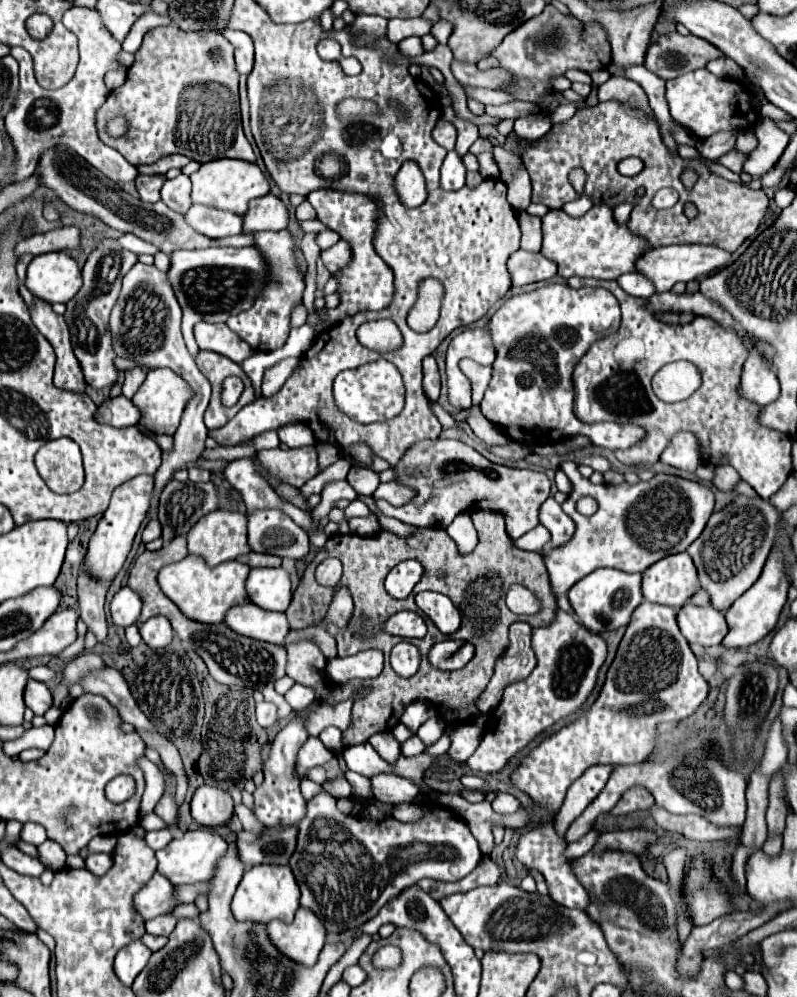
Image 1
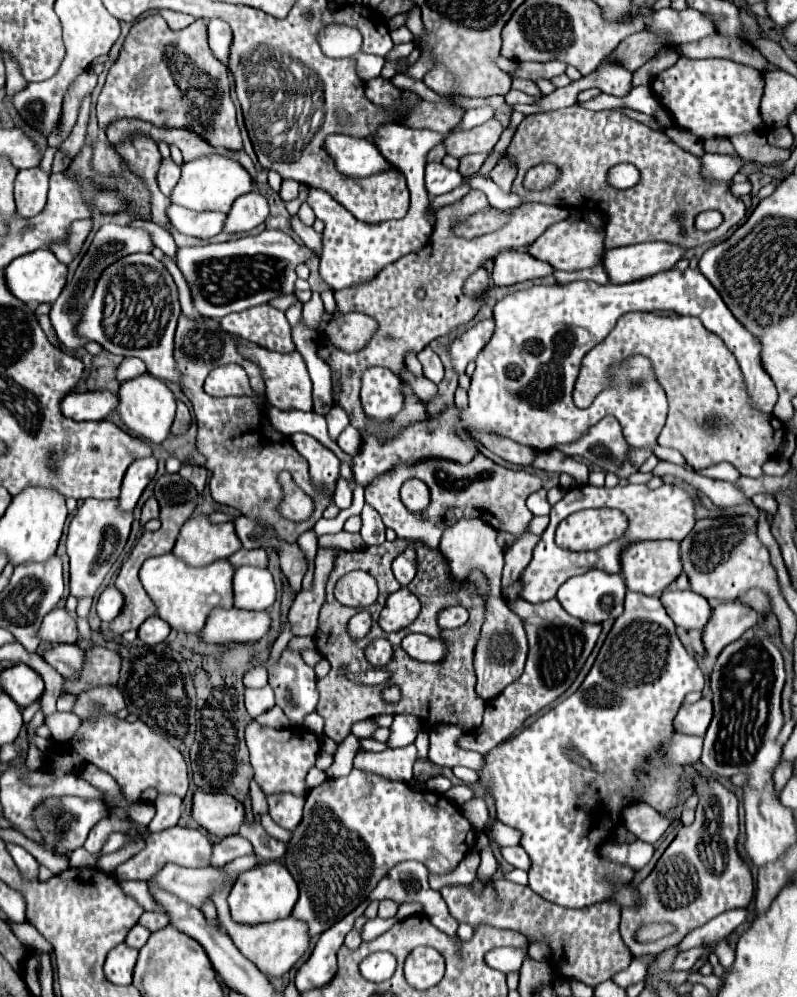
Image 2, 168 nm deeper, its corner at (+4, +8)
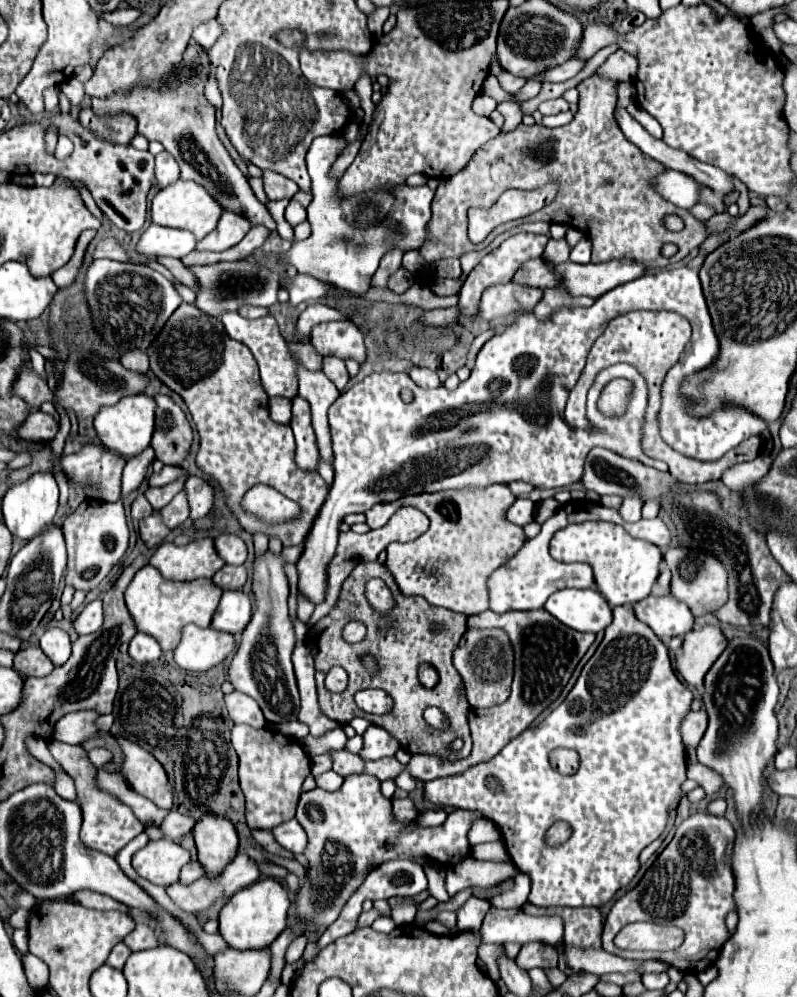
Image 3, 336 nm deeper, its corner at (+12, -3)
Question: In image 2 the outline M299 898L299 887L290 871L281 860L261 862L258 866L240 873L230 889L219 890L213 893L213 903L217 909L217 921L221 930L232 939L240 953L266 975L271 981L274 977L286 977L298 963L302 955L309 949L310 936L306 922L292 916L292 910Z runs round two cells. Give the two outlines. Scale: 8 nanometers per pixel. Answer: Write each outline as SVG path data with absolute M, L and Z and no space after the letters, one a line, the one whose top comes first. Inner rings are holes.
M281 860L261 862L240 873L228 889L229 911L235 923L256 926L287 919L299 898L299 887Z
M228 889L219 890L213 893L213 903L217 909L217 921L221 930L225 931L232 939L234 945L240 950L240 953L253 965L266 975L271 981L276 981L274 977L286 977L298 963L302 955L309 949L310 936L307 930L306 922L302 922L290 914L287 919L281 919L271 923L261 923L256 926L244 925L233 921L227 897Z

